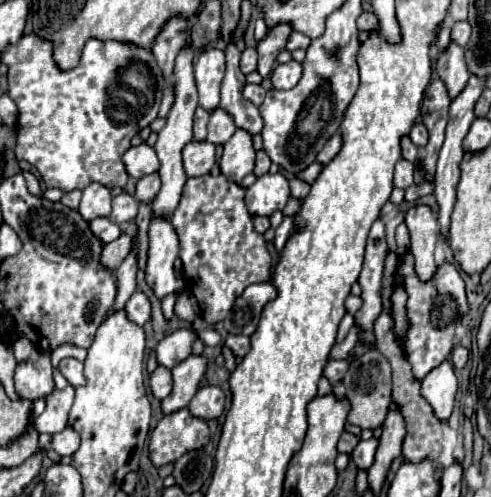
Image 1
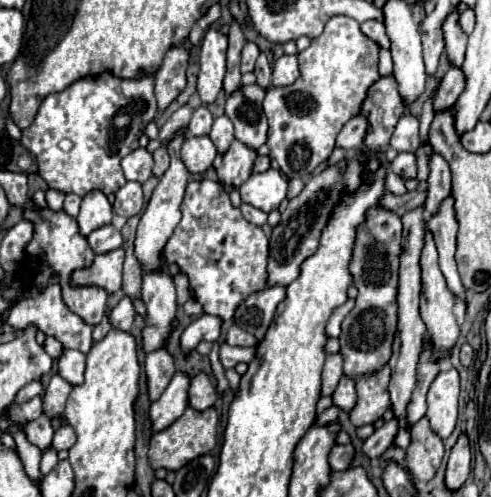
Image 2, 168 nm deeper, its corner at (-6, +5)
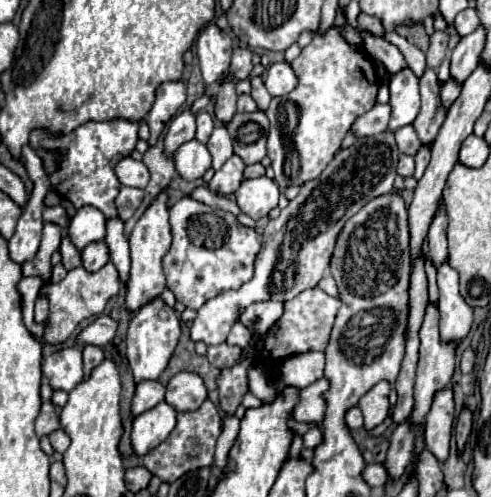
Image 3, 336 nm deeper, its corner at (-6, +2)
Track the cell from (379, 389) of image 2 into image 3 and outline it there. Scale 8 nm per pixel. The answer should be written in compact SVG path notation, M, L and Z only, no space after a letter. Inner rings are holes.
M380 381L358 401L358 407L364 413L364 429L374 429L388 417L390 411L388 393L390 393L390 383Z

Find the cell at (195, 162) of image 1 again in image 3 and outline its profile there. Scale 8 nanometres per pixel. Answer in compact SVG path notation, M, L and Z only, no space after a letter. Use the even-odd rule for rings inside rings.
M192 139L178 147L174 155L174 165L176 171L182 175L182 179L194 181L200 179L212 167L212 155L204 143Z

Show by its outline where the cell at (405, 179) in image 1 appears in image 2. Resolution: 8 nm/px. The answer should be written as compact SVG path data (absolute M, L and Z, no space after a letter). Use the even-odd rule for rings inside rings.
M402 152L398 154L392 164L390 164L392 172L396 172L402 180L408 180L408 178L416 178L416 156L410 154L410 152Z

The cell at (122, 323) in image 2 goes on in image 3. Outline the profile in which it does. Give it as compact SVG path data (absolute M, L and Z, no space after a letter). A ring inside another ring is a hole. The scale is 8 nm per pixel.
M100 315L94 323L90 323L80 335L78 335L78 343L80 345L98 345L104 347L108 345L118 329L118 321L112 319L110 315Z

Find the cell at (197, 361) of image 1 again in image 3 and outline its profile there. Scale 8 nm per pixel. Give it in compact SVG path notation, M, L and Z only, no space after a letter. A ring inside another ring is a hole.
M160 401L156 407L144 411L134 419L132 447L142 457L156 445L160 445L176 427L176 411L170 403Z

